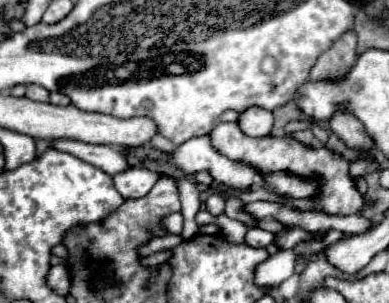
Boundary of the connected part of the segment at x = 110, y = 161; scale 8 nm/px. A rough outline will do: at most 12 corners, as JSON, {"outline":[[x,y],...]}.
{"outline":[[68,138],[50,140],[60,152],[98,166],[106,174],[130,168],[116,146],[92,146]]}

